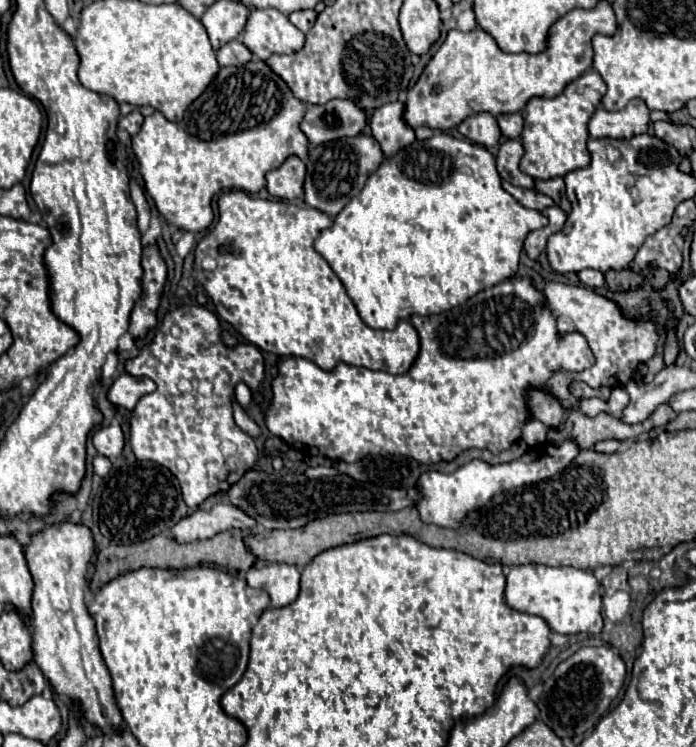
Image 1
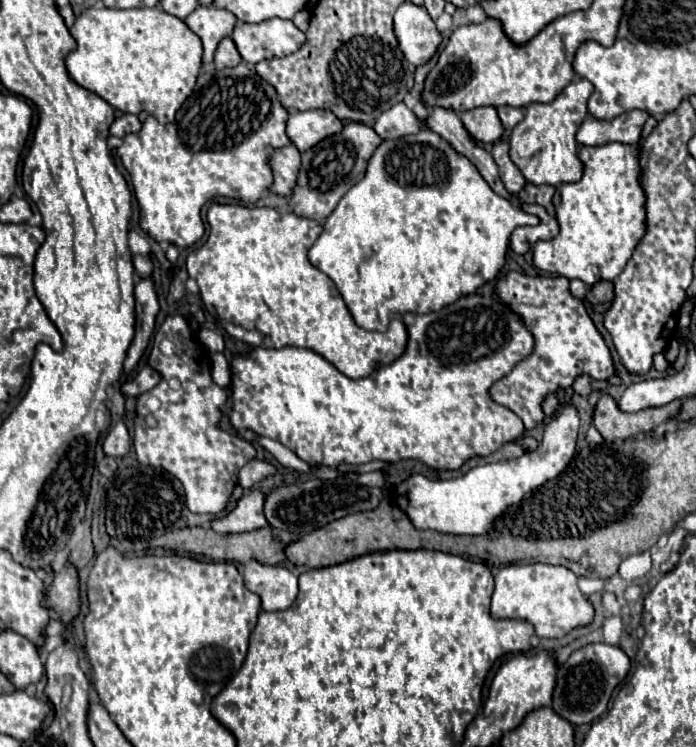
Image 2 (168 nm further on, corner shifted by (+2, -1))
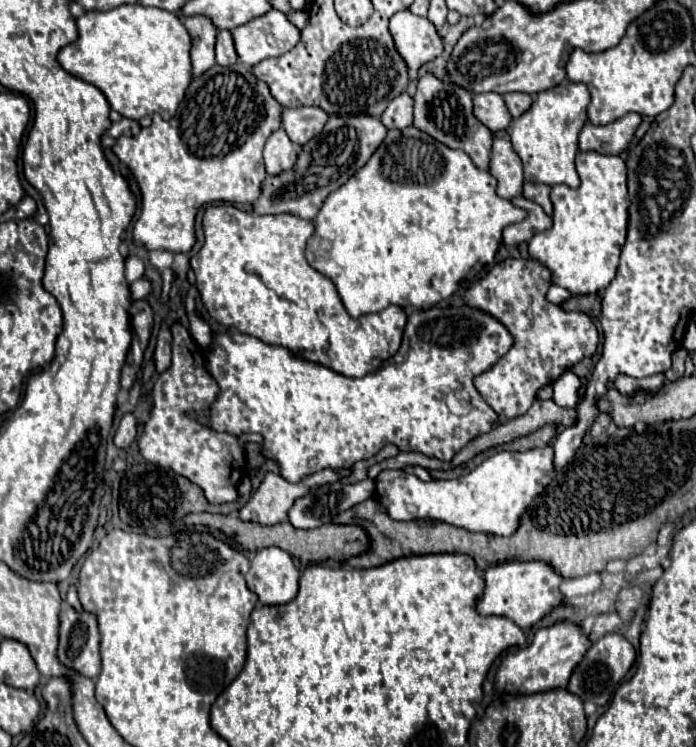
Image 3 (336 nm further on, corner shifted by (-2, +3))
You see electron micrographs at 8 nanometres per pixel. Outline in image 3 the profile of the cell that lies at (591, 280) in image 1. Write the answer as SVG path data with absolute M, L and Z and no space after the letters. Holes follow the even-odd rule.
M550 285L548 293L546 293L546 299L548 299L550 303L554 303L554 305L560 305L560 303L566 301L568 297L570 297L570 293L564 291L564 287L558 287L558 285Z

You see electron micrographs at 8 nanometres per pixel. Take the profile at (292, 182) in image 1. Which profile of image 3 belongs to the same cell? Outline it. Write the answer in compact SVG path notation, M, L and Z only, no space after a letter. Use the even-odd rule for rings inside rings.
M280 127L272 131L272 135L266 139L264 147L264 165L268 175L278 175L280 171L288 171L288 167L294 167L296 163L296 147L288 139L286 131Z

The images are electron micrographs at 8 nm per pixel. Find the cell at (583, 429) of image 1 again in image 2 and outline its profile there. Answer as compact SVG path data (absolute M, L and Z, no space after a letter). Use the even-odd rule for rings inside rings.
M602 395L592 413L592 425L600 431L606 441L626 439L640 431L650 431L652 427L668 421L680 411L680 401L672 401L664 407L642 409L638 413L622 413L610 395Z

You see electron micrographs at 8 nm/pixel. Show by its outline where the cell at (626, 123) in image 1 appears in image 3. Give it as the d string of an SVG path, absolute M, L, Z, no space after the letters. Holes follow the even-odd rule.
M628 113L610 125L586 123L578 137L578 149L596 151L602 155L620 155L622 151L628 149L640 121L642 121L640 115Z

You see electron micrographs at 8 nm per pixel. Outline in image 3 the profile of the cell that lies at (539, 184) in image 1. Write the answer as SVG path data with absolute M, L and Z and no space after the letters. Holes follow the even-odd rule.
M524 183L524 193L526 199L538 203L548 215L552 215L552 203L550 203L550 187L548 185L536 185L536 183Z

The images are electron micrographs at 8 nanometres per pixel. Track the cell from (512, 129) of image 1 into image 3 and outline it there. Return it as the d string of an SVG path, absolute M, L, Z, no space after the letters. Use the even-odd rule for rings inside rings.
M506 93L504 101L514 119L518 119L532 105L532 97L528 93Z

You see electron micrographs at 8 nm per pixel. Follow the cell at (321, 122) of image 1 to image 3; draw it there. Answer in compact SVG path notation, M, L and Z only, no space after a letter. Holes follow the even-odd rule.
M320 107L282 109L282 127L296 145L304 145L312 135L318 135L326 121L328 113L320 111Z

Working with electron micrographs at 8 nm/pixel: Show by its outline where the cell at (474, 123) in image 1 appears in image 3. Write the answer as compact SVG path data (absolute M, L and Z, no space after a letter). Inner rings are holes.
M476 93L474 95L474 115L492 133L508 129L512 117L500 93Z

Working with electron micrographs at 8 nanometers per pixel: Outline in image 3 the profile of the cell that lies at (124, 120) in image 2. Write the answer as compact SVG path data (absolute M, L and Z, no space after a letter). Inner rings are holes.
M120 119L116 123L112 123L112 127L106 131L106 135L110 137L120 137L120 135L138 135L140 133L140 125L138 121L132 121L132 119Z

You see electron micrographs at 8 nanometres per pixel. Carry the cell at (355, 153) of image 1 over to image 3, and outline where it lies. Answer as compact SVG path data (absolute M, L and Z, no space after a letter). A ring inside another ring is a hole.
M352 115L352 117L330 117L322 129L322 133L314 135L308 143L302 145L298 153L298 161L292 169L280 175L268 175L262 181L262 193L252 203L252 211L256 215L278 215L292 213L302 219L314 219L316 211L320 211L320 203L332 193L336 187L342 187L376 151L376 147L386 137L386 127L378 117L372 115ZM280 189L286 189L278 195Z

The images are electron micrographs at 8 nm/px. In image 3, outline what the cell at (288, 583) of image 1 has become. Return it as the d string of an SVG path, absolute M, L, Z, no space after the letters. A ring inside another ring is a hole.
M266 547L256 553L250 563L250 571L246 573L246 585L252 593L258 595L262 605L282 605L296 597L298 593L298 569L294 567L292 555L280 547Z

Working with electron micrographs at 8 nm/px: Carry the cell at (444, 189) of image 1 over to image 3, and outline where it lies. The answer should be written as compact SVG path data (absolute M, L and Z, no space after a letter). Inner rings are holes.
M416 127L392 129L392 131L388 131L388 135L382 141L382 145L368 159L368 163L360 171L356 171L356 175L352 175L352 179L348 179L348 183L344 183L342 187L338 187L336 191L332 191L324 199L322 209L314 217L314 235L308 239L306 259L308 259L312 269L316 269L318 273L322 273L324 277L328 277L334 283L334 287L336 287L336 291L338 291L338 295L340 295L348 315L354 317L354 319L358 319L360 315L366 315L366 313L382 311L388 305L428 309L432 305L436 305L438 301L448 299L452 293L455 293L470 269L474 269L476 265L490 265L490 263L494 263L498 245L502 241L502 229L508 223L522 221L524 215L526 215L524 209L518 209L508 199L500 199L496 195L496 179L492 179L492 175L488 171L478 169L464 151L450 149L450 147L442 145L440 141L432 139L430 135L418 131Z

